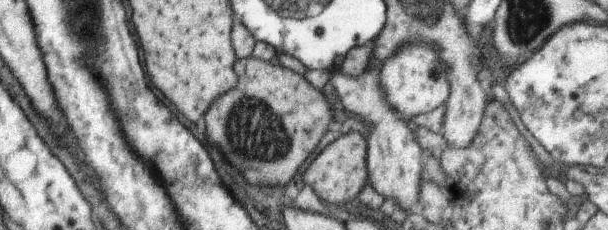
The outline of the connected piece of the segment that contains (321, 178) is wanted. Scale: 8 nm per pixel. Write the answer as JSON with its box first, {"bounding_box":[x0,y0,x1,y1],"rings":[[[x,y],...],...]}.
{"bounding_box":[303,132,367,205],"rings":[[[351,132],[342,135],[313,159],[312,163],[307,167],[303,180],[305,186],[313,188],[313,191],[324,200],[327,205],[339,205],[339,203],[347,203],[353,197],[357,197],[357,193],[364,189],[365,181],[367,181],[367,169],[365,169],[365,159],[367,157],[367,141],[363,139],[360,132]]]}

